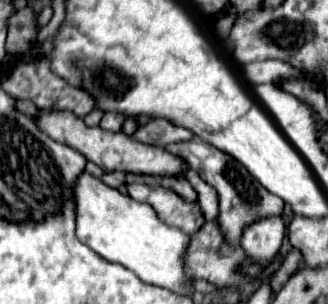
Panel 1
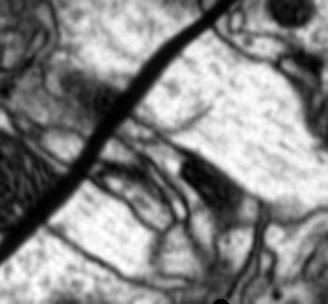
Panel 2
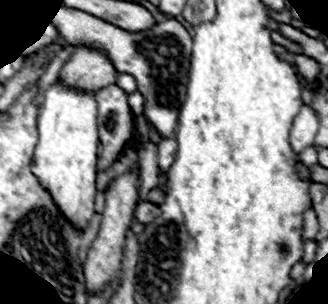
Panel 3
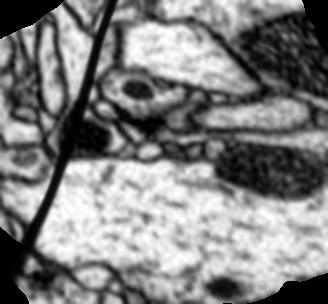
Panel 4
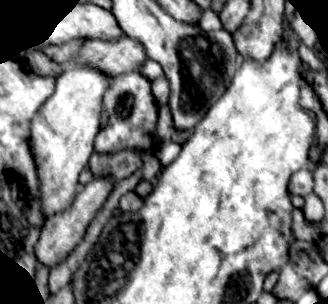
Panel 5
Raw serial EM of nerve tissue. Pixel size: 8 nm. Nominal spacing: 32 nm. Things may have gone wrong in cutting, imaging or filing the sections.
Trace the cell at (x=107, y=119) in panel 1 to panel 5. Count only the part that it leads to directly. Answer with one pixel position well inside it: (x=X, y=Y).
(x=129, y=200)

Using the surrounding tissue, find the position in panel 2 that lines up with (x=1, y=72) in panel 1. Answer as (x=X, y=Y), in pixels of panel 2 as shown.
(x=0, y=89)

